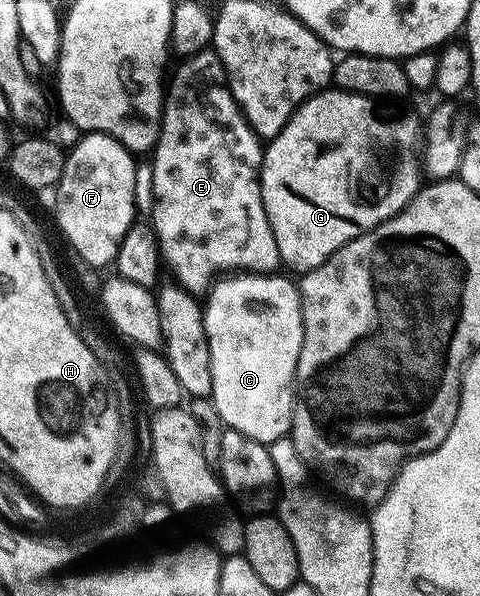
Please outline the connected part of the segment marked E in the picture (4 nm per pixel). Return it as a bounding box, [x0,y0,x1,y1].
[152,48,282,296]

